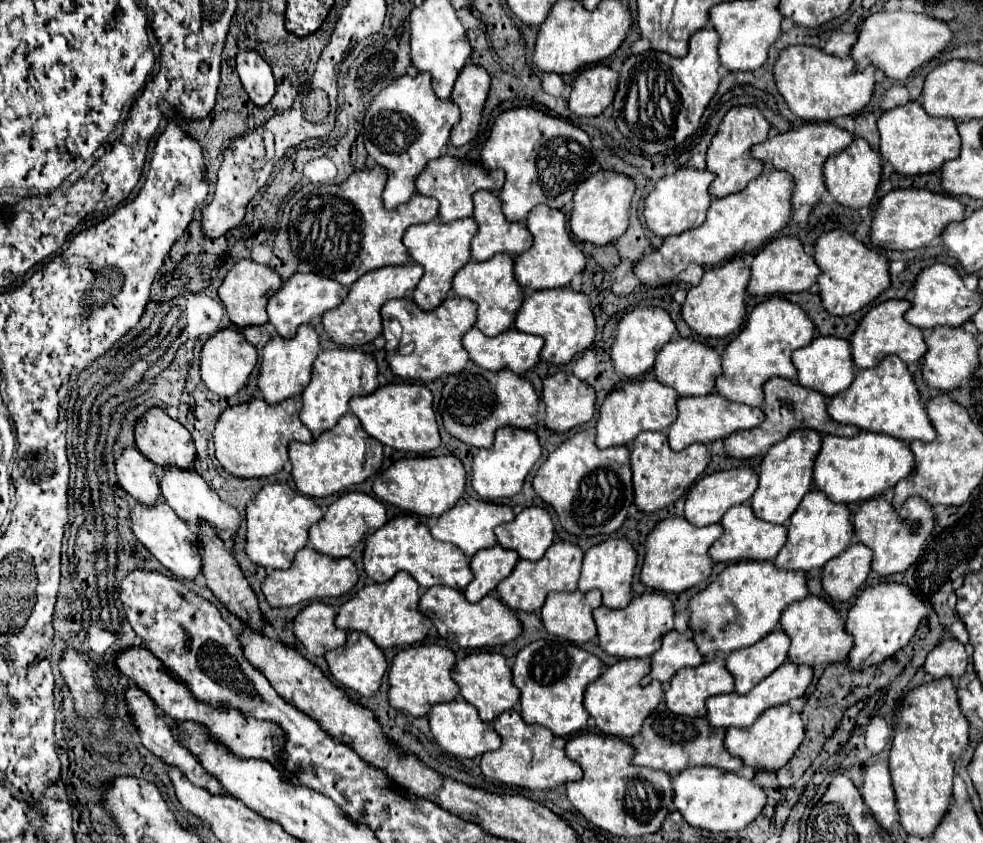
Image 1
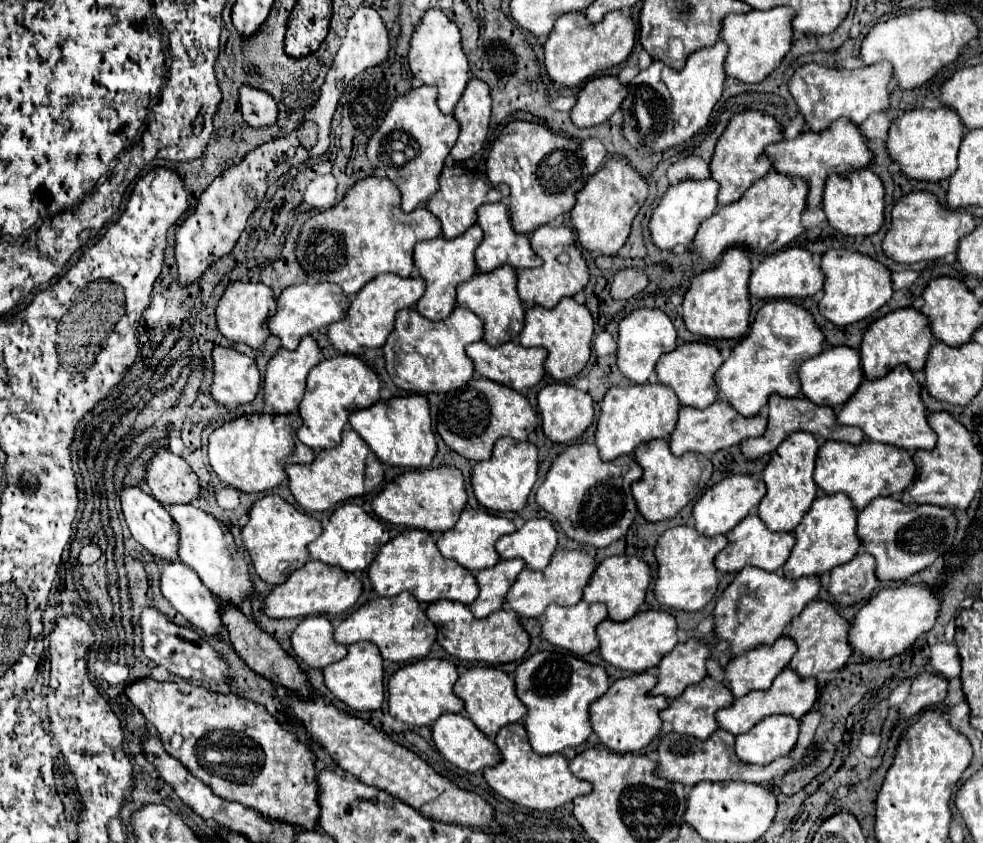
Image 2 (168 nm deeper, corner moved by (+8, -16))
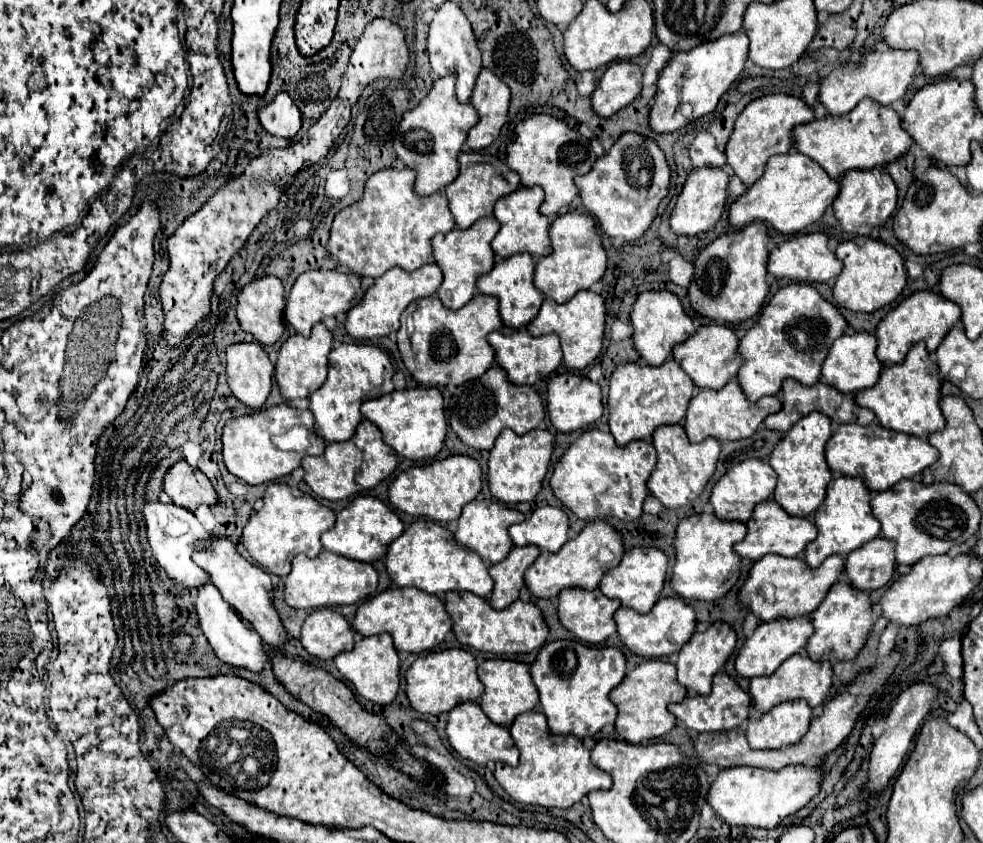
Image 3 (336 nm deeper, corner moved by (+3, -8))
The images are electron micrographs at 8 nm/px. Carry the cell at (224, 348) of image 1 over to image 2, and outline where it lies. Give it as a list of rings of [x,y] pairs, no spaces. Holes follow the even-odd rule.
[[[216,346],[212,350],[212,384],[208,388],[214,402],[234,408],[256,398],[260,374],[256,362],[234,348]]]

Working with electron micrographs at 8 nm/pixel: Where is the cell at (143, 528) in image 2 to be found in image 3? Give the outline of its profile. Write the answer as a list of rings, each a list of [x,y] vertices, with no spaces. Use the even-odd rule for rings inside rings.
[[[145,502],[143,506],[143,516],[145,516],[145,524],[147,524],[147,538],[153,550],[153,556],[157,558],[159,566],[169,574],[169,578],[179,584],[185,590],[197,590],[203,584],[207,584],[209,576],[207,572],[203,572],[203,568],[199,568],[191,554],[197,550],[207,548],[209,540],[211,540],[211,532],[207,532],[201,522],[195,518],[195,514],[191,514],[185,508],[179,508],[175,504],[161,504],[161,502]]]

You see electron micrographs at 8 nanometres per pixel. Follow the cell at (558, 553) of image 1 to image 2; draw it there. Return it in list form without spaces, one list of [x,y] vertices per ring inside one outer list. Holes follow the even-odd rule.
[[[578,550],[554,552],[550,564],[544,570],[534,572],[534,570],[524,568],[518,574],[516,582],[508,590],[504,608],[516,612],[520,618],[540,618],[548,604],[574,606],[574,604],[578,604],[582,600],[582,588],[588,582],[594,568],[596,568],[596,562],[586,552],[578,552]]]

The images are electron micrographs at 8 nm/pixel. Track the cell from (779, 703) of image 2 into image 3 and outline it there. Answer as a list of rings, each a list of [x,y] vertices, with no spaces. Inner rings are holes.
[[[793,654],[777,668],[775,674],[753,678],[749,694],[753,700],[753,710],[757,712],[769,712],[773,706],[795,698],[803,698],[811,708],[817,708],[827,700],[831,686],[833,686],[833,668],[829,662],[813,662],[805,654]]]

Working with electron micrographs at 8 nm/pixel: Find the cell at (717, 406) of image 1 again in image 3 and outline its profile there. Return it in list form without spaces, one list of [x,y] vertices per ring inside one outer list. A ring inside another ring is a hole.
[[[731,380],[719,392],[709,390],[709,388],[699,390],[699,394],[693,396],[689,402],[689,410],[687,410],[683,428],[685,428],[691,442],[701,442],[709,436],[713,436],[717,440],[741,440],[741,438],[753,436],[755,430],[759,428],[759,424],[771,412],[779,412],[779,408],[781,408],[781,400],[777,396],[767,396],[767,398],[761,398],[757,402],[751,402],[743,394],[739,382]]]

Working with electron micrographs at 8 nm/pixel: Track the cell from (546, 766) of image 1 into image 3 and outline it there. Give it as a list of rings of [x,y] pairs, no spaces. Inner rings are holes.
[[[531,710],[519,714],[511,726],[511,736],[521,752],[519,764],[513,768],[505,762],[497,762],[495,778],[513,800],[545,808],[569,808],[593,790],[611,788],[611,776],[595,768],[589,754],[591,750],[587,750],[577,736],[553,734],[547,728],[547,718],[543,712]]]

